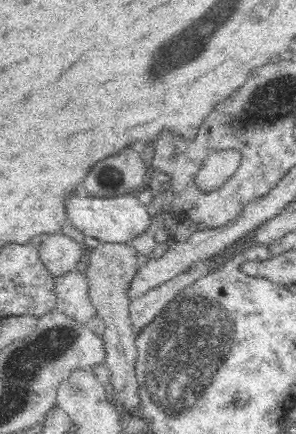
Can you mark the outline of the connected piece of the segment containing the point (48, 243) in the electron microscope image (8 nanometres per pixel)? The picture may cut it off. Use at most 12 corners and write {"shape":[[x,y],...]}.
{"shape":[[62,232],[31,238],[54,277],[76,269],[86,251]]}

